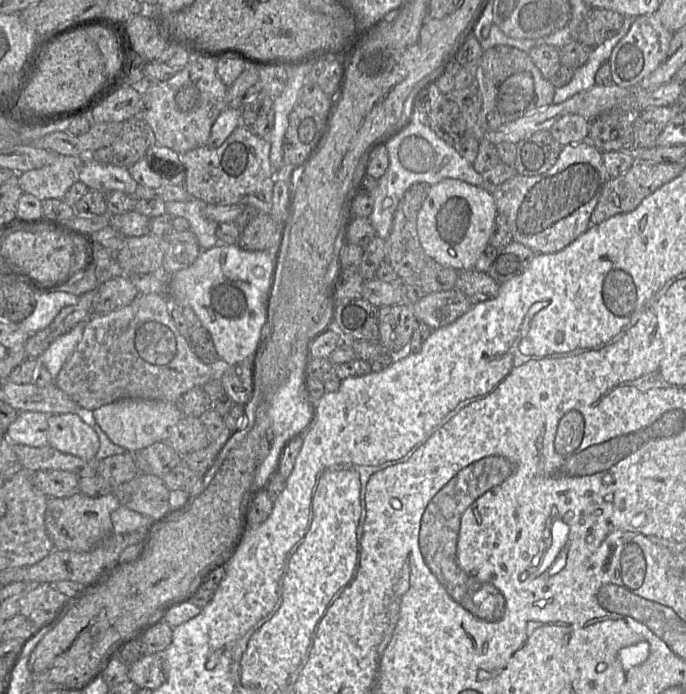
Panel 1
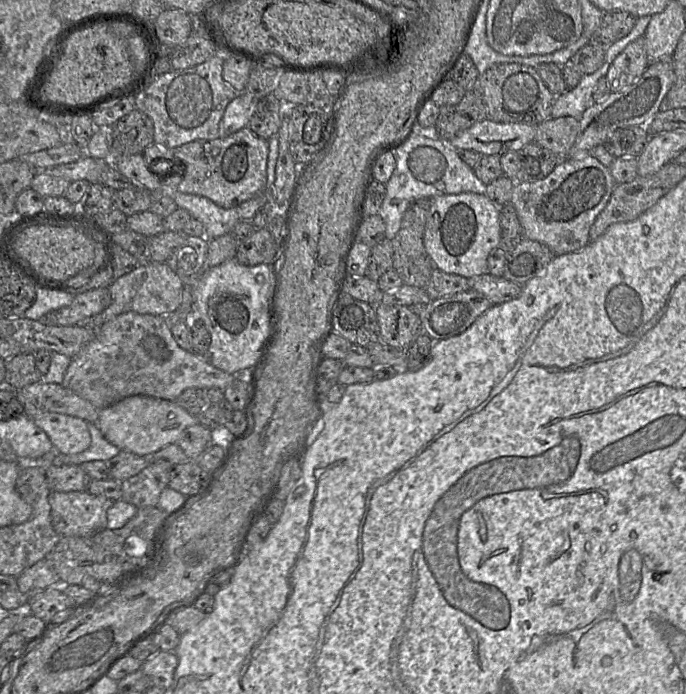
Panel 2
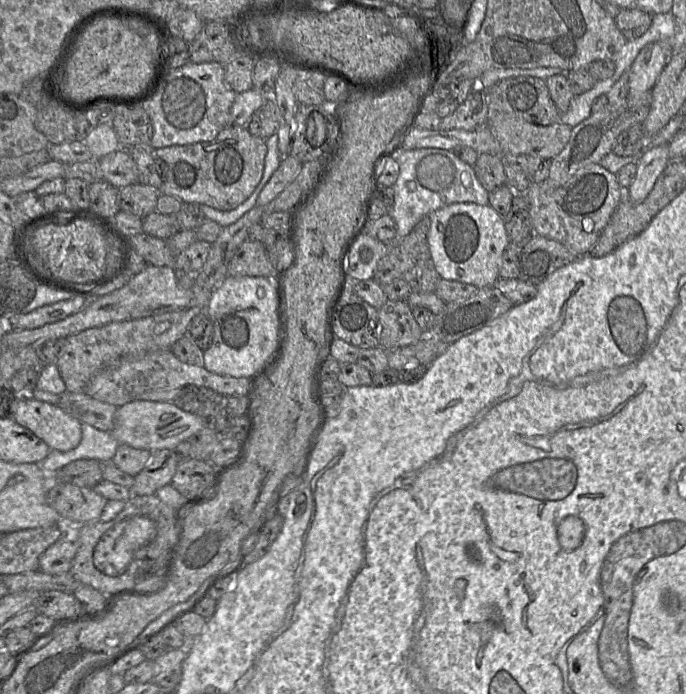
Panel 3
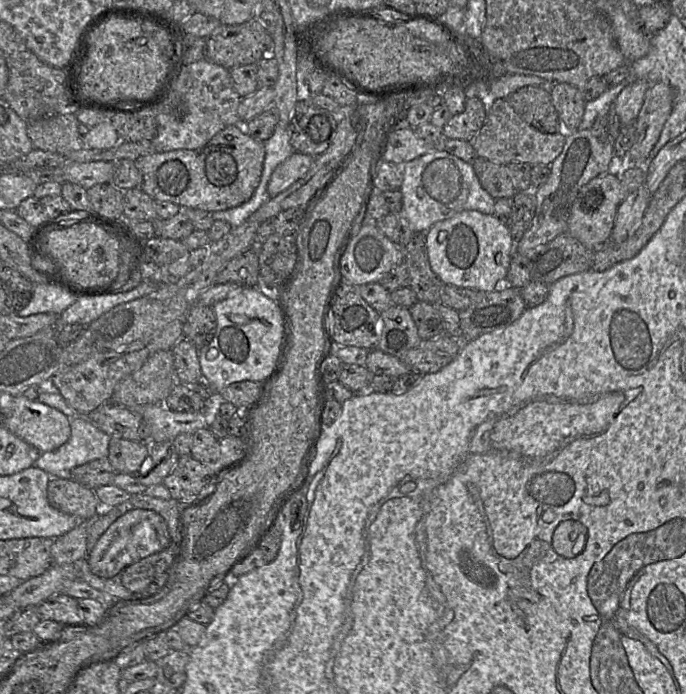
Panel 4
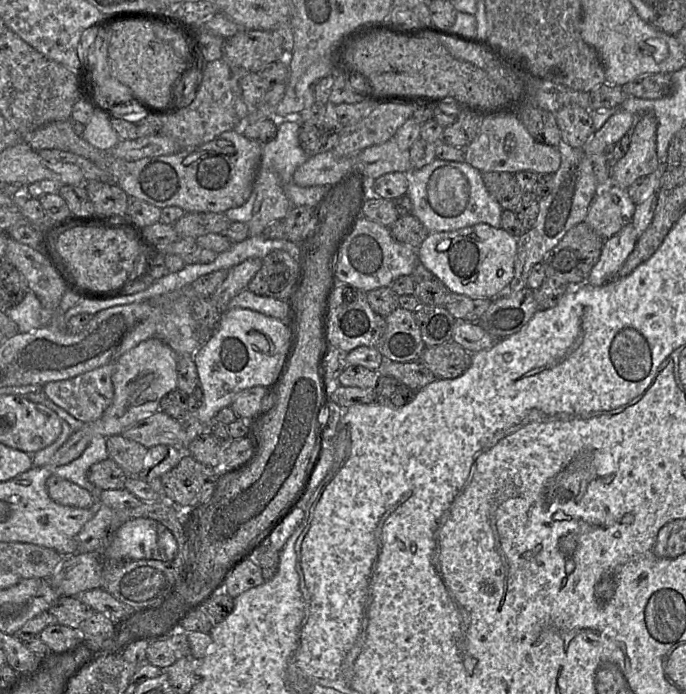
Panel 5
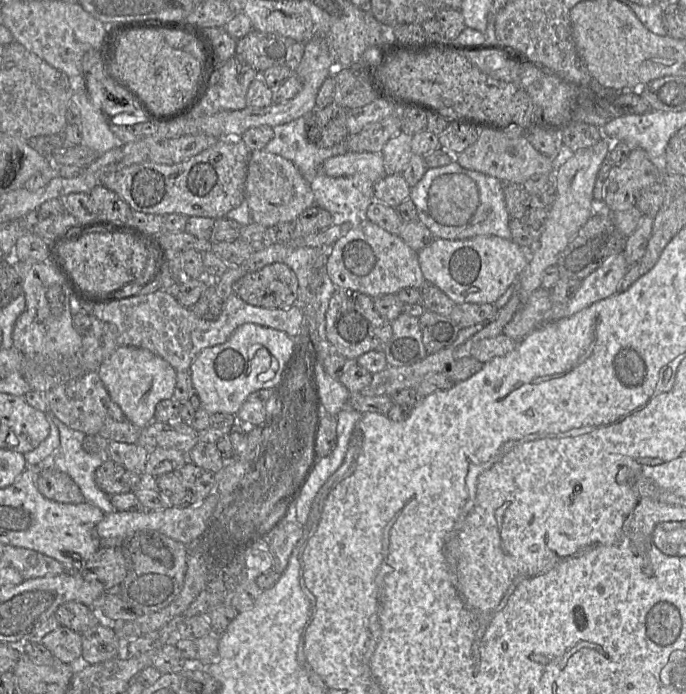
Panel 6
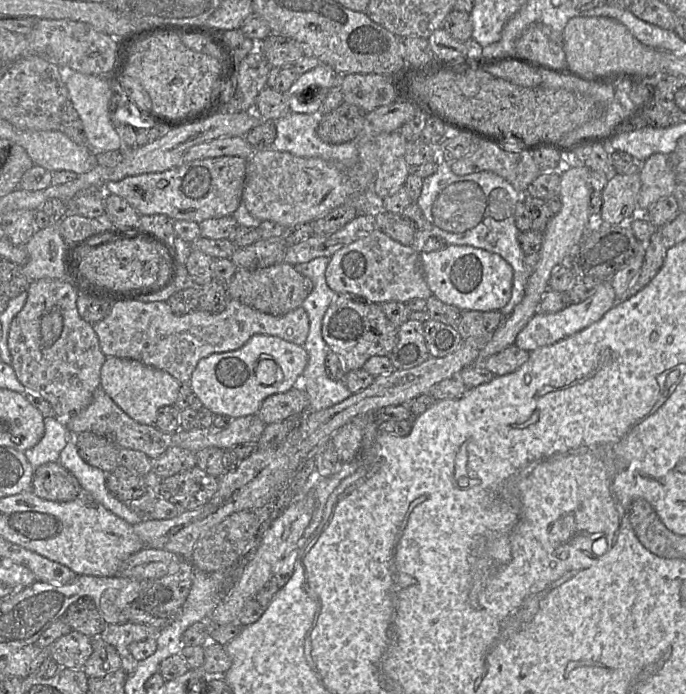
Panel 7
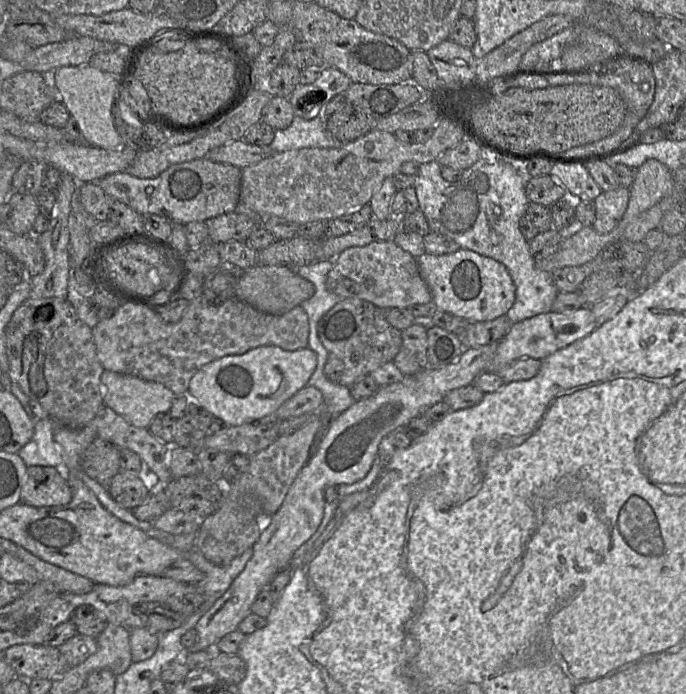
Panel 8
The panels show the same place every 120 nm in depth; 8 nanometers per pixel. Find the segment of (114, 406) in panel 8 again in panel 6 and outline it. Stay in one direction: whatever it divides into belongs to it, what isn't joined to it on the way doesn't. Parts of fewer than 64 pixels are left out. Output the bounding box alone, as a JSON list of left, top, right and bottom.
[97,346,177,428]

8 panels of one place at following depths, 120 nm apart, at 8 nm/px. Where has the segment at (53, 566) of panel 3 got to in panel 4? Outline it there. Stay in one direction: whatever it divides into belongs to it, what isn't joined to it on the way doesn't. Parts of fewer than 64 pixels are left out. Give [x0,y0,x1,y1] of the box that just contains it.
[51,520,91,565]

